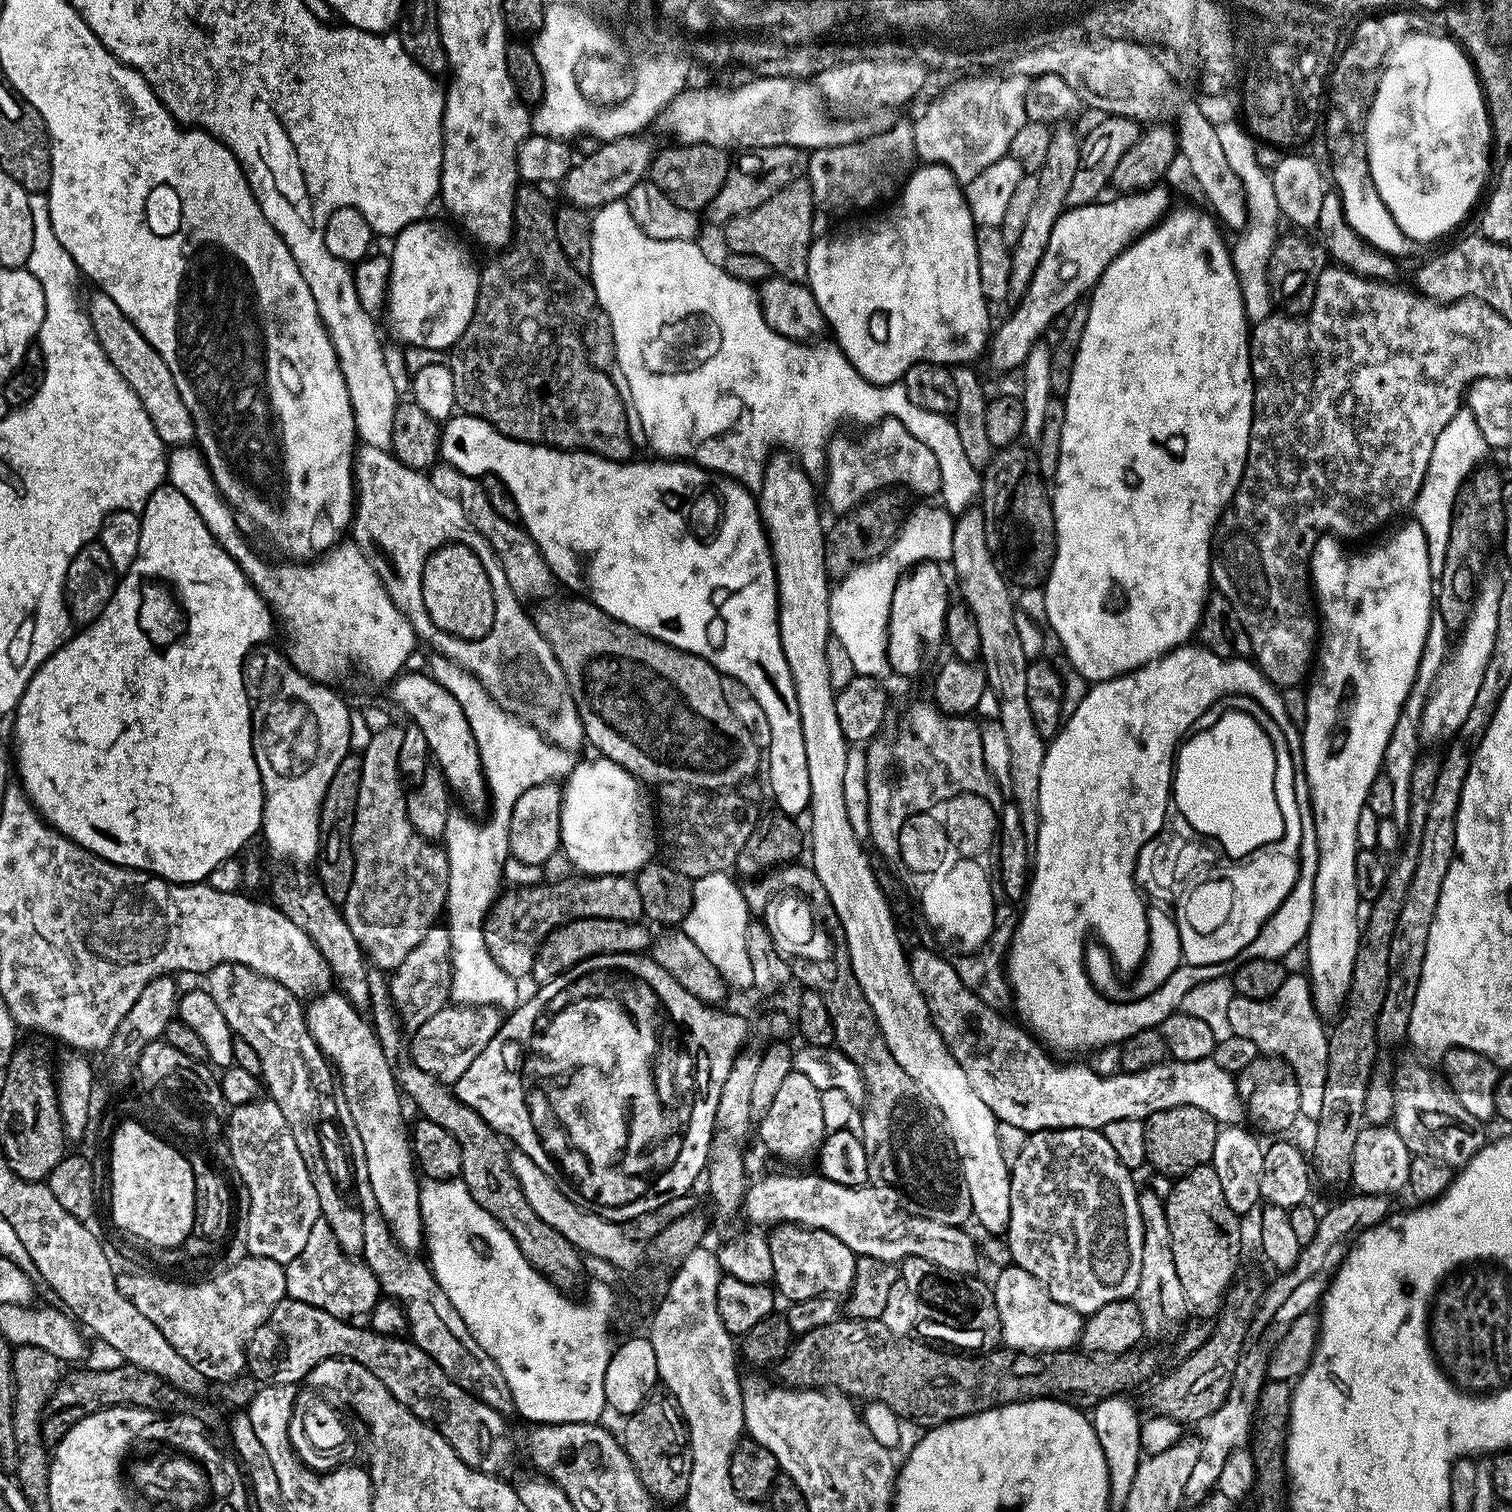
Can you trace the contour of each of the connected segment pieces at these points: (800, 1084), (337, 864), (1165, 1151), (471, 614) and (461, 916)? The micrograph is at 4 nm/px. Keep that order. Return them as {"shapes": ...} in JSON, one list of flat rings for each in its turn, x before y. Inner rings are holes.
{"shapes":[[[796,1071,786,1074,775,1097,770,1102,770,1110,759,1117,760,1140,780,1160,808,1160,817,1155,826,1137,822,1118,822,1092,809,1078]],[[349,754,338,762,330,786,326,786,326,798,322,798,320,811,320,864,319,887,326,890,331,903,343,906,346,894,350,894,350,882,354,882,354,850,352,849,352,827,354,814,358,810,358,786,362,786,362,755],[328,888,328,892,327,892]],[[1174,1106,1170,1110,1158,1110,1158,1114,1150,1114,1144,1121,1144,1129,1146,1130,1146,1164,1149,1169,1157,1168,1155,1170,1157,1173,1175,1178,1203,1164,1211,1164,1218,1125,1213,1116,1206,1114,1206,1110,1198,1110,1198,1106]],[[442,544,436,552,429,556,424,573,423,593,426,610,431,617,437,620,437,625,442,626,454,638,479,638,490,632,494,624,494,606,492,605,492,591,490,580,482,570,482,562,474,558,474,552,456,544]],[[452,658,432,660,426,665,430,675,454,698,470,722,470,730,478,742,480,761,488,785,492,817,479,824,467,811,449,811,442,837,442,847,448,853,448,902,446,927,452,951,452,995,460,1006,491,1004,501,1010,512,1010,521,1003,517,977,506,974,494,960,486,946,484,922,488,911,495,905,504,884,504,864,508,861,510,818,518,798,539,784,559,781,567,777,578,760,571,751,549,744,540,731,531,724,519,720,492,699,490,693,467,667,455,664]]]}

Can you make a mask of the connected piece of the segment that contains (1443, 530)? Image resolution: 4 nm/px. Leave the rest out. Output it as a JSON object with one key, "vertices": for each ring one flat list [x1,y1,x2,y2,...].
{"vertices":[[1466,406,1461,407,1460,411,1454,414,1454,418,1450,418,1450,422,1446,422,1446,430,1442,430,1442,434,1438,434,1438,442,1434,446,1434,454,1430,454,1430,466,1426,470,1426,478,1424,484,1420,487,1420,492,1416,495,1414,501,1414,509,1416,508,1415,519,1422,526,1422,530,1428,539,1428,553,1430,554,1430,570,1434,574,1438,574,1443,568,1444,555,1446,554,1446,546,1448,540,1448,530,1450,517,1454,512,1454,501,1457,499,1457,489,1461,487,1472,476,1474,469,1485,459,1484,455,1489,455,1490,449,1486,438,1482,438,1482,430,1478,430,1478,422,1474,418,1474,414]]}

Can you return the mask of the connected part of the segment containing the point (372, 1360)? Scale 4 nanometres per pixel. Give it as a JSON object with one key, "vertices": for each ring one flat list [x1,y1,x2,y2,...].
{"vertices":[[285,1298,278,1302,278,1306,274,1306,270,1318,266,1318,266,1322,262,1322,262,1326,258,1326,258,1330,254,1330,254,1334,248,1340,247,1354,247,1371,261,1385,296,1386,299,1385,299,1380,301,1383,307,1377,311,1368,318,1366,318,1362,330,1358,353,1360,366,1366,366,1370,370,1370,370,1374,374,1374,374,1378,378,1378,378,1382,382,1382,382,1386,386,1386,386,1390,390,1390,390,1394,394,1394,396,1401,402,1406,406,1406,406,1410,413,1412,417,1418,429,1424,431,1428,438,1429,442,1438,446,1438,446,1442,450,1442,454,1454,458,1454,458,1458,462,1458,462,1462,466,1462,466,1466,478,1468,489,1474,496,1474,501,1471,500,1464,506,1463,512,1456,512,1432,508,1429,506,1416,496,1412,486,1402,471,1396,461,1386,456,1385,447,1376,446,1371,442,1370,442,1367,438,1366,437,1362,434,1362,430,1355,414,1344,411,1339,383,1336,373,1332,371,1327,357,1326,349,1321,339,1320,326,1314,326,1310,315,1308,306,1302]]}

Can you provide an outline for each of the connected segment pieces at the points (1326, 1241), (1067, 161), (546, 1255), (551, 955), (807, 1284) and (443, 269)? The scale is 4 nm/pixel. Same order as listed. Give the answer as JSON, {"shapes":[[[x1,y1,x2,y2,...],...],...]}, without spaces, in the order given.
{"shapes":[[[1351,1194,1340,1200,1328,1213,1321,1215,1316,1221,1314,1234,1307,1244,1301,1247,1298,1262,1288,1272,1281,1272,1273,1284,1264,1289,1264,1297,1256,1307,1254,1318,1248,1327,1244,1339,1242,1354,1238,1354,1238,1366,1234,1366,1234,1382,1230,1382,1230,1392,1222,1406,1203,1425,1204,1436,1200,1445,1200,1457,1194,1465,1190,1478,1186,1481,1184,1499,1188,1502,1199,1502,1215,1489,1218,1474,1226,1458,1235,1448,1243,1448,1249,1443,1258,1419,1260,1392,1268,1375,1268,1359,1276,1343,1290,1330,1290,1322,1302,1314,1313,1311,1324,1299,1328,1283,1336,1275,1336,1269,1344,1260,1344,1254,1350,1241,1365,1228,1372,1228,1389,1215,1390,1209,1383,1195,1370,1196]],[[1056,130,1052,133,1050,150,1046,154,1046,162,1040,167,1038,173,1040,177,1038,199,1034,202,1034,206,1030,206,1030,215,1026,218,1026,230,1022,230,1022,238,1018,238,1018,242,1011,245,1009,301,1019,302,1026,294,1034,272,1038,269,1038,264,1046,252,1046,246,1049,245,1054,224,1058,221,1059,216,1065,212,1067,194,1074,179,1074,172,1078,168,1081,141,1081,137,1079,135,1076,137,1072,132,1059,132,1059,130]],[[372,966,368,969,368,985,370,986,370,1002,368,1008,370,1023,375,1030,377,1038,382,1046,382,1054,386,1054,386,1062,390,1064,396,1074,396,1086,405,1097,408,1096,416,1103,419,1115,430,1122,438,1122,454,1138,458,1138,458,1146,462,1150,462,1170,459,1179,464,1181,466,1190,486,1210,486,1214,493,1216,496,1221,507,1230,510,1238,522,1250,522,1254,539,1270,553,1286,561,1290,572,1290,580,1280,580,1271,583,1270,585,1261,582,1254,554,1226,546,1226,534,1210,530,1210,530,1204,526,1202,526,1196,522,1194,520,1183,516,1181,516,1175,512,1172,509,1153,504,1153,501,1137,481,1116,470,1106,466,1106,456,1096,455,1091,449,1085,443,1084,438,1078,426,1074,413,1062,410,1051,410,1040,406,1035,406,1029,400,1022,400,1016,396,1013,396,1007,392,1005,392,995,388,989,390,980,381,969]],[[578,918,560,924,541,942,538,954,534,958,534,966,530,973,531,979,536,979,537,985,549,984,562,973,570,971,576,964,602,954,647,953,654,936,648,933,642,925,643,923,640,922,614,918]],[[778,1224,767,1233,770,1246,770,1262,774,1262,772,1280,774,1288,788,1302,812,1299,815,1296,839,1297,847,1293,855,1278,857,1255,838,1242,834,1234,820,1232,816,1228,803,1228,801,1224]],[[417,222,399,229,395,233,396,245,390,249,392,269,388,279,388,303,386,321,392,327,397,341,404,346,451,349,462,338,466,326,476,309,476,299,480,289,481,269,476,268,472,256,451,236,440,228,431,228,428,222]]]}

